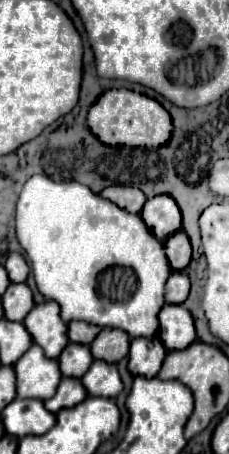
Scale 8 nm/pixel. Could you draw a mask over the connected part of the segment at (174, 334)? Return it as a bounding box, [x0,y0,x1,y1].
[158,305,194,351]

